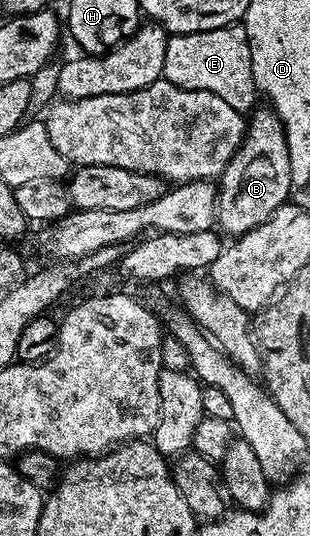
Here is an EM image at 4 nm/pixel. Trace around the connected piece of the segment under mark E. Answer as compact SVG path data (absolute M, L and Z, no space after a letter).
M240 22L227 24L218 30L169 35L163 79L186 90L206 90L210 94L218 94L218 98L230 102L230 106L241 114L251 113L258 104L250 46Z

